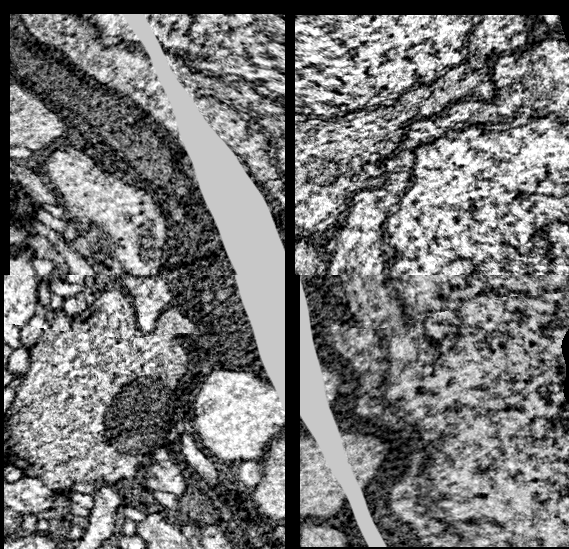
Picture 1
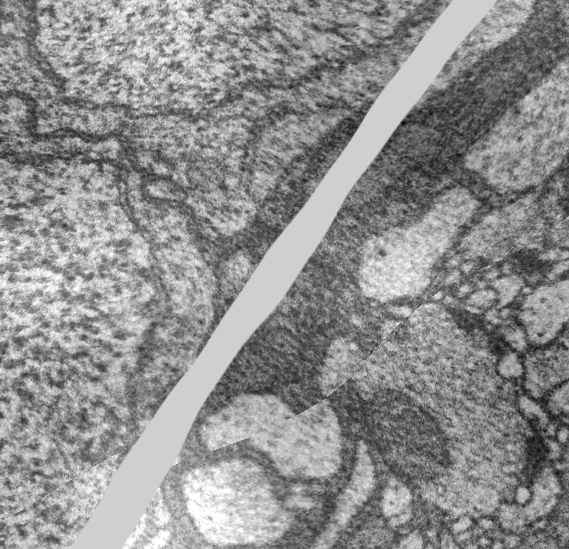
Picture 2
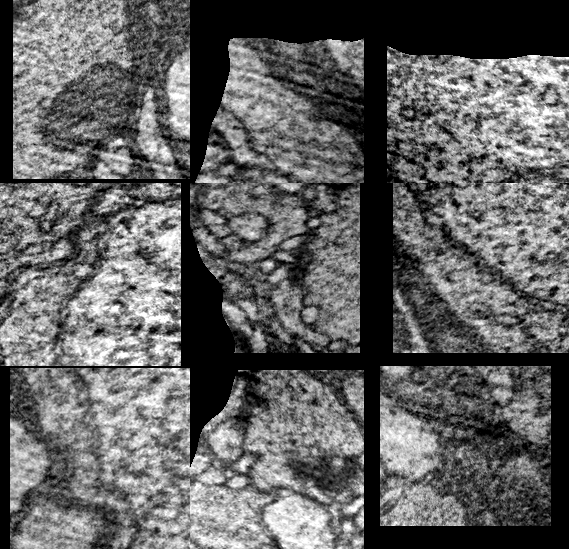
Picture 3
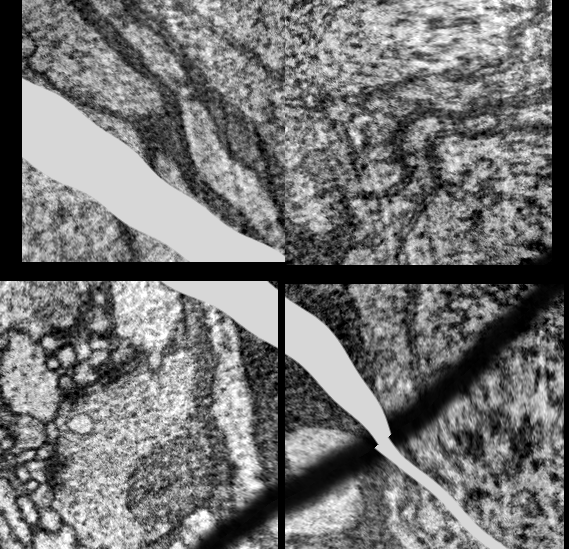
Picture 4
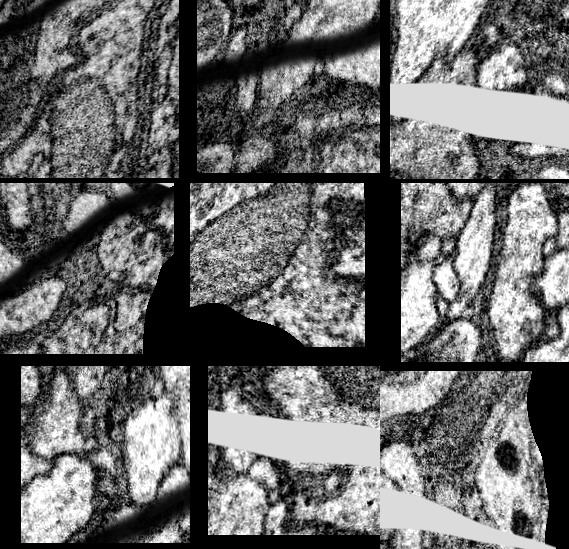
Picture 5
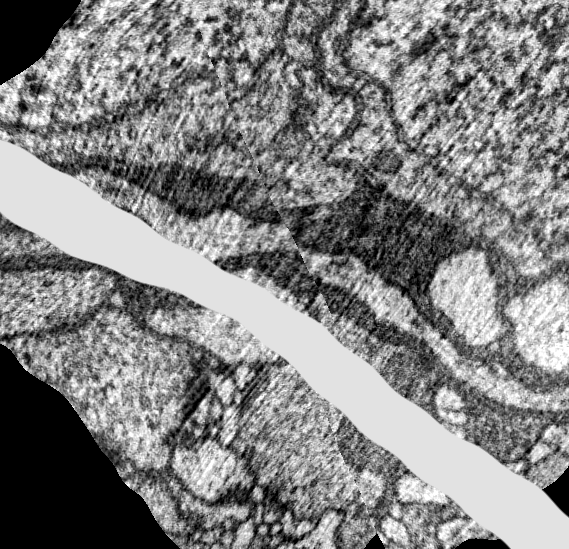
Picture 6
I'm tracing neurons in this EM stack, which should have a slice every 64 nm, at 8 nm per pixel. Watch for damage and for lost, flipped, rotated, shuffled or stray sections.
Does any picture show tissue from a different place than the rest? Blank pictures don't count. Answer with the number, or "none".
5

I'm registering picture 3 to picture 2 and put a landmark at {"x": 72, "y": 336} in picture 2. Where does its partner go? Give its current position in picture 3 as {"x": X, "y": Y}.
{"x": 161, "y": 388}

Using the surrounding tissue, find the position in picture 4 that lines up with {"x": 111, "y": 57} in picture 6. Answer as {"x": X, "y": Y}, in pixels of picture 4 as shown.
{"x": 270, "y": 18}

